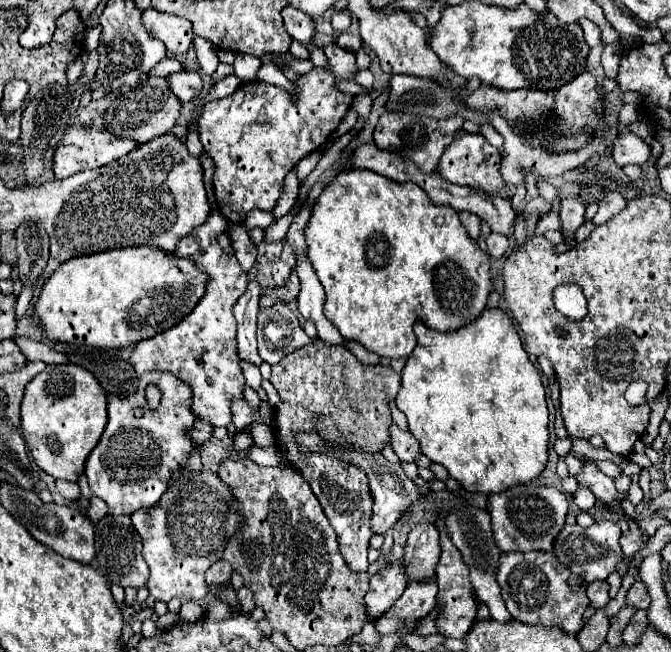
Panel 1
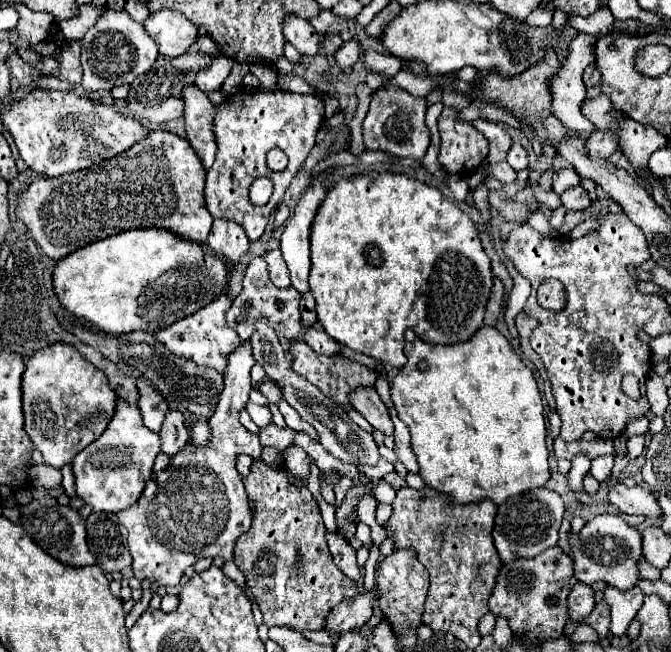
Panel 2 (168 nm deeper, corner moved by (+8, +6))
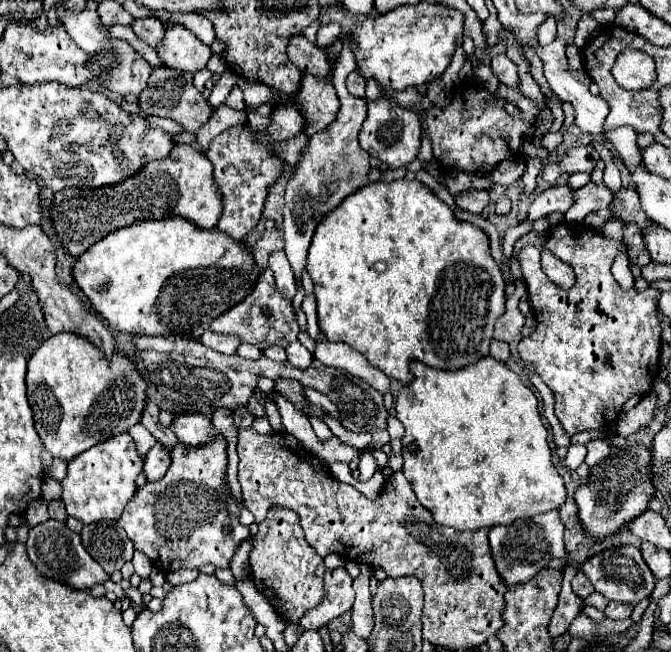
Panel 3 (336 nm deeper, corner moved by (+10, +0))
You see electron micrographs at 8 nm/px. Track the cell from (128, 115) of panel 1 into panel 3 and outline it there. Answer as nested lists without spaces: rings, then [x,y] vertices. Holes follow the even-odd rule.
[[[157,66],[153,68],[153,74],[147,82],[147,88],[139,96],[139,108],[145,114],[153,116],[163,116],[175,120],[185,132],[197,132],[197,128],[211,116],[213,108],[209,102],[203,98],[203,94],[193,86],[193,74],[169,68],[169,66]]]

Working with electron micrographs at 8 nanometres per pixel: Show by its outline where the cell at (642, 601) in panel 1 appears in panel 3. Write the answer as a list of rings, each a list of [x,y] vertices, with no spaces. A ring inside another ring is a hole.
[[[609,602],[609,604],[607,604],[607,608],[605,608],[605,614],[607,614],[607,618],[611,618],[611,620],[625,620],[625,618],[629,618],[629,616],[631,616],[633,608],[635,608],[633,604]]]

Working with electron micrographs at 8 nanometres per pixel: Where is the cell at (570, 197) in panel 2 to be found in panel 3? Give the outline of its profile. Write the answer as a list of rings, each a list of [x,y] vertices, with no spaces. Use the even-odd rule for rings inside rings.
[[[589,182],[587,186],[573,190],[573,204],[565,212],[565,220],[567,220],[567,224],[581,224],[589,212],[607,208],[611,204],[611,200],[613,200],[611,190],[607,190],[605,184]]]

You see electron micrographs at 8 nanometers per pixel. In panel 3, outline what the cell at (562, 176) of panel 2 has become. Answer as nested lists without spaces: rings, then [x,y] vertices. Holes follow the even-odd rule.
[[[577,172],[577,174],[569,174],[569,178],[567,178],[567,182],[565,182],[571,190],[575,190],[575,188],[581,188],[581,186],[585,186],[585,184],[589,184],[589,174],[585,174],[585,172]]]

